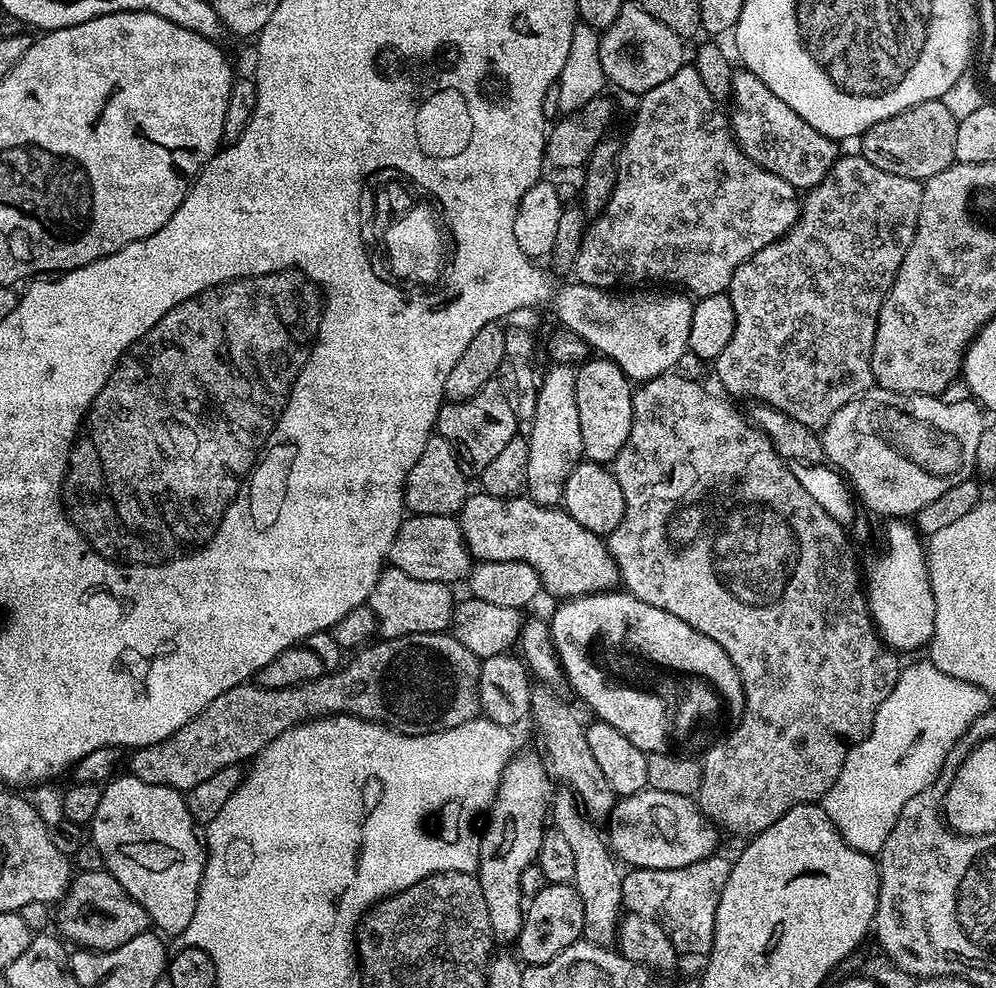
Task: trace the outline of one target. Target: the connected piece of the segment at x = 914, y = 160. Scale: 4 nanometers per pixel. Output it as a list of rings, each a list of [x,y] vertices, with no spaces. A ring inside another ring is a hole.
[[[943,99],[918,102],[898,114],[870,126],[864,131],[864,135],[859,137],[859,155],[864,156],[866,162],[878,166],[878,170],[886,170],[886,174],[898,174],[902,178],[910,178],[921,182],[928,180],[942,170],[946,170],[956,160],[954,138],[956,137],[958,116],[957,113],[952,113],[944,103]]]

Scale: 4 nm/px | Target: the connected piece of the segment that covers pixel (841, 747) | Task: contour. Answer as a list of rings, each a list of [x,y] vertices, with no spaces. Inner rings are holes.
[[[676,370],[663,372],[663,374],[656,376],[652,380],[643,381],[632,393],[630,438],[626,438],[626,446],[622,446],[622,450],[618,450],[615,460],[610,465],[612,473],[618,478],[618,486],[622,486],[622,498],[626,498],[626,510],[622,514],[622,522],[618,522],[617,528],[608,535],[606,543],[620,571],[620,584],[623,585],[631,596],[646,602],[646,606],[658,606],[658,610],[666,610],[666,614],[674,614],[674,618],[682,618],[682,622],[686,622],[686,626],[694,626],[694,630],[706,634],[706,638],[714,638],[714,642],[718,642],[718,646],[722,646],[722,650],[726,650],[730,662],[738,670],[740,681],[744,687],[744,711],[739,713],[738,716],[740,725],[725,740],[718,741],[705,756],[702,756],[700,766],[702,782],[700,783],[700,791],[698,793],[698,803],[700,811],[708,817],[711,823],[716,825],[717,829],[724,831],[725,828],[726,831],[733,832],[736,836],[751,838],[762,830],[774,826],[774,822],[778,822],[778,818],[782,818],[782,814],[786,814],[786,810],[790,810],[799,804],[814,804],[823,801],[827,797],[828,788],[834,786],[834,782],[838,778],[838,774],[842,770],[850,750],[855,744],[861,744],[868,737],[882,702],[886,702],[886,698],[890,698],[890,690],[894,690],[894,686],[900,677],[902,661],[900,661],[901,657],[893,652],[891,648],[887,647],[884,641],[880,639],[880,634],[877,632],[875,624],[872,623],[872,615],[868,612],[868,598],[865,589],[862,587],[862,572],[861,569],[860,572],[856,569],[856,556],[852,553],[852,544],[848,541],[850,536],[846,531],[845,525],[839,524],[834,518],[830,518],[830,514],[826,514],[826,510],[822,510],[822,506],[818,506],[818,502],[814,502],[814,498],[810,498],[810,494],[806,494],[806,490],[802,490],[802,482],[798,482],[798,478],[794,478],[794,474],[789,470],[785,460],[774,450],[771,440],[752,423],[745,413],[743,416],[732,405],[735,403],[731,399],[725,398],[723,395],[720,395],[721,397],[715,396],[714,393],[707,392],[698,381],[687,380],[686,377],[679,376],[678,373],[679,371]]]

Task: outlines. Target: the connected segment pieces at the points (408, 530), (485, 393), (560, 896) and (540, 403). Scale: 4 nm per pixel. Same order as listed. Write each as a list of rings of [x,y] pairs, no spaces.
[[[409,515],[400,523],[388,558],[391,567],[410,574],[410,578],[418,578],[422,582],[442,582],[449,586],[455,585],[455,580],[463,581],[474,567],[474,557],[464,541],[456,516]]]
[[[499,379],[482,386],[474,398],[441,404],[435,431],[450,442],[456,461],[469,478],[479,477],[480,472],[486,470],[486,466],[490,466],[492,459],[503,450],[506,442],[518,435],[512,403],[506,398]]]
[[[549,884],[536,896],[527,901],[524,913],[524,925],[520,928],[518,956],[525,965],[545,964],[550,962],[566,946],[576,943],[584,935],[584,915],[582,914],[582,898],[576,885]]]
[[[570,364],[551,365],[548,373],[541,375],[536,390],[536,405],[532,415],[532,425],[526,430],[530,458],[526,458],[526,495],[529,500],[556,506],[564,499],[566,478],[582,463],[582,421],[578,419],[578,396],[576,394],[576,368]]]

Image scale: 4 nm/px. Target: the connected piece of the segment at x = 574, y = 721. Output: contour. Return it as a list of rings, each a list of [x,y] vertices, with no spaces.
[[[537,683],[532,690],[530,720],[531,723],[536,723],[536,732],[540,735],[542,759],[548,765],[548,775],[553,781],[560,783],[561,780],[564,783],[561,785],[576,797],[589,820],[607,821],[616,807],[617,794],[610,782],[606,782],[597,760],[594,759],[594,753],[586,742],[585,721],[580,721],[579,714],[560,695],[557,689],[548,688],[542,683]]]

